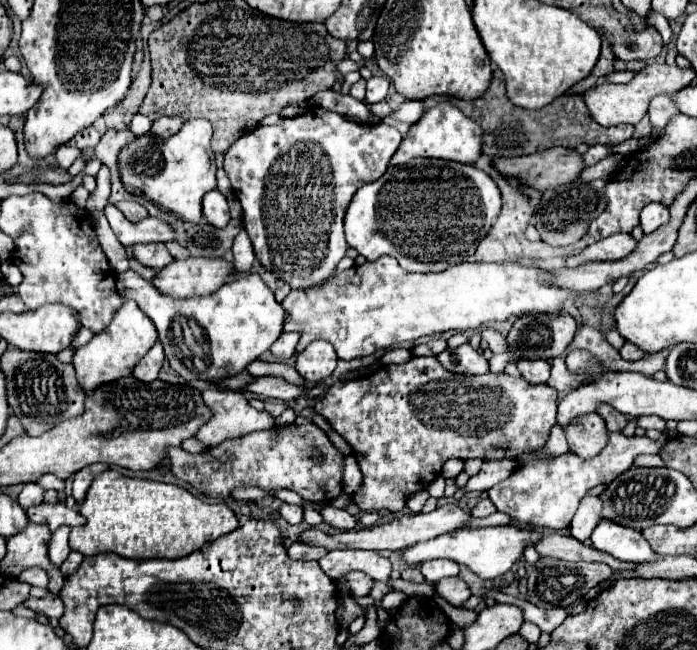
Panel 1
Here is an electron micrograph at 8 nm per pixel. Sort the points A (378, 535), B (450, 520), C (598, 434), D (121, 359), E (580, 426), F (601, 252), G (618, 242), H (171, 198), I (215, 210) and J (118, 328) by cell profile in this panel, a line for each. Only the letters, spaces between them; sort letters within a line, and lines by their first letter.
A B
C E
D J
F G
H
I

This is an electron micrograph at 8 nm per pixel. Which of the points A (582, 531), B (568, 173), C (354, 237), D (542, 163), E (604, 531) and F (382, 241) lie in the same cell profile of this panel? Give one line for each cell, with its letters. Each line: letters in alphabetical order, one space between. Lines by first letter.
A
B D
C F
E

